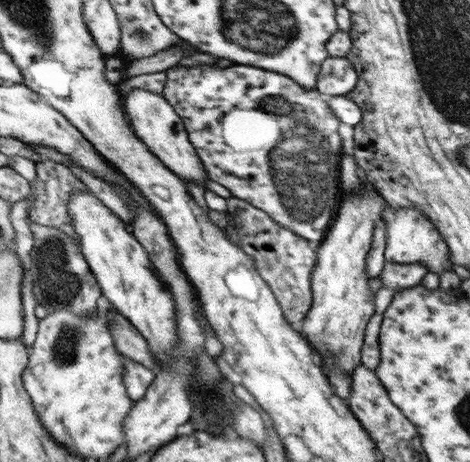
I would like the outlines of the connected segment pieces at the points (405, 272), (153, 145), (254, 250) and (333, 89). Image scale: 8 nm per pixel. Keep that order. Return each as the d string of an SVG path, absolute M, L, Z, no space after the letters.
M386 261L379 278L384 288L392 288L399 293L401 290L421 284L427 272L429 270L421 262L405 265Z
M133 88L127 94L123 103L126 112L129 113L130 124L133 124L133 131L152 151L154 156L157 156L168 170L177 173L182 180L186 182L191 180L191 182L203 185L205 189L205 180L209 180L208 174L197 154L197 150L193 148L193 143L189 140L184 118L165 99L164 95L148 92L141 88Z
M232 196L227 198L227 206L226 232L229 239L253 257L253 264L272 289L284 318L294 330L301 332L303 320L313 301L311 274L317 263L317 251L310 247L309 240L280 226L269 214L249 202Z
M328 57L317 78L317 89L325 97L348 95L357 83L358 73L347 57Z

